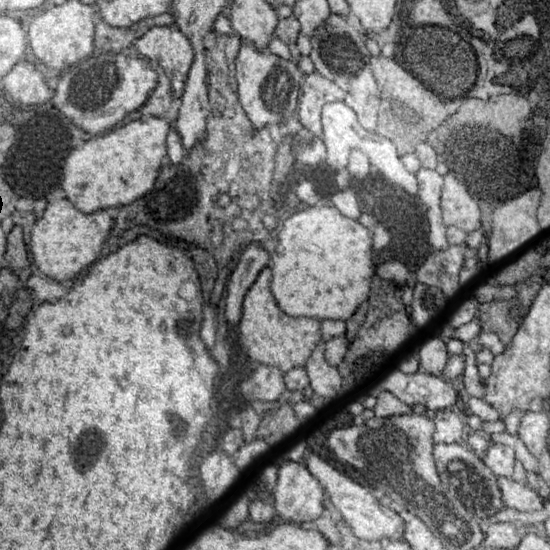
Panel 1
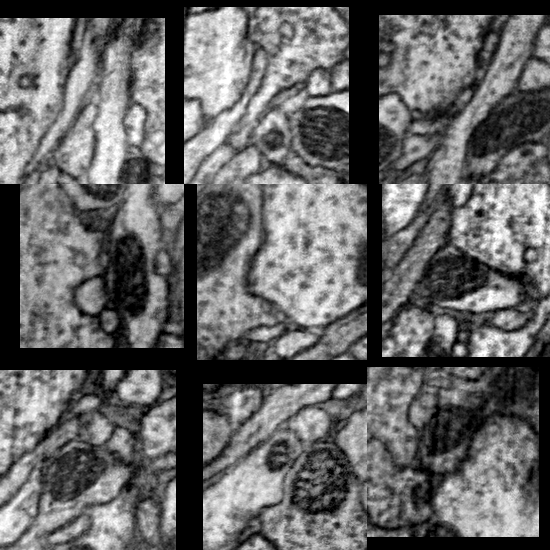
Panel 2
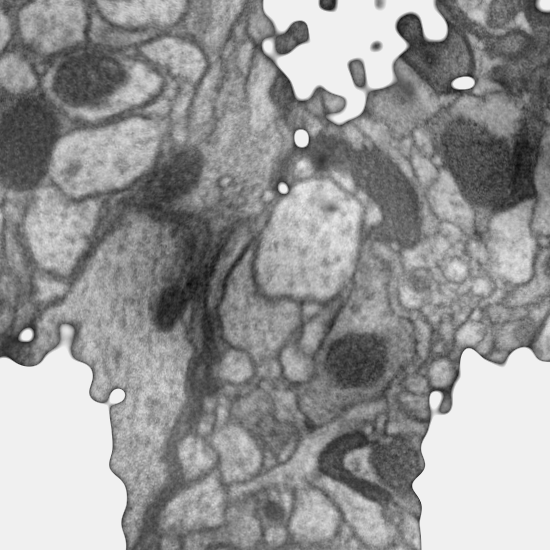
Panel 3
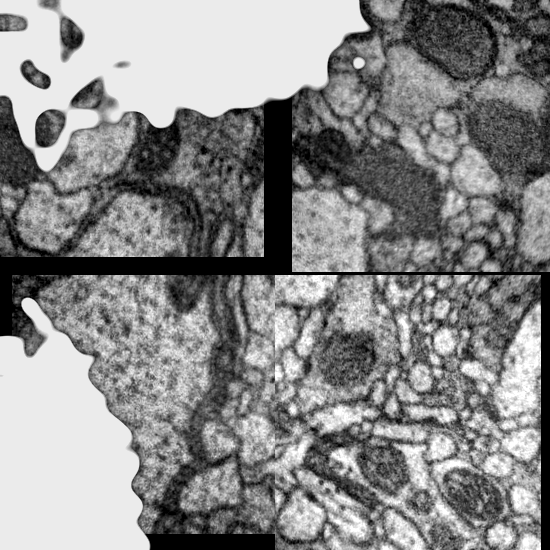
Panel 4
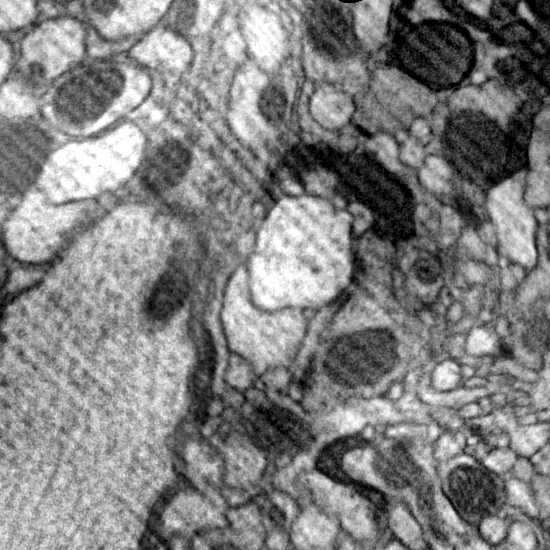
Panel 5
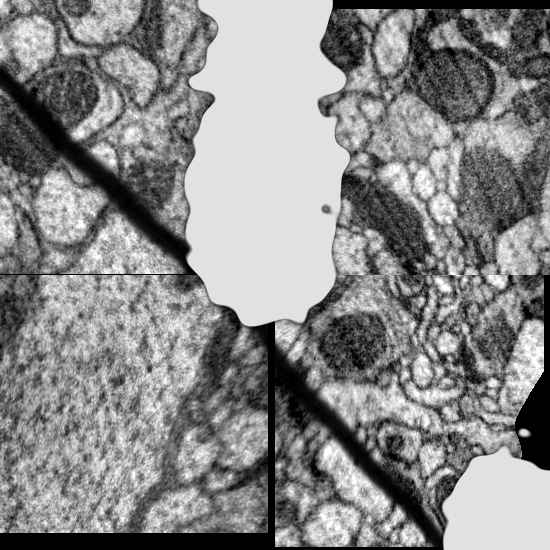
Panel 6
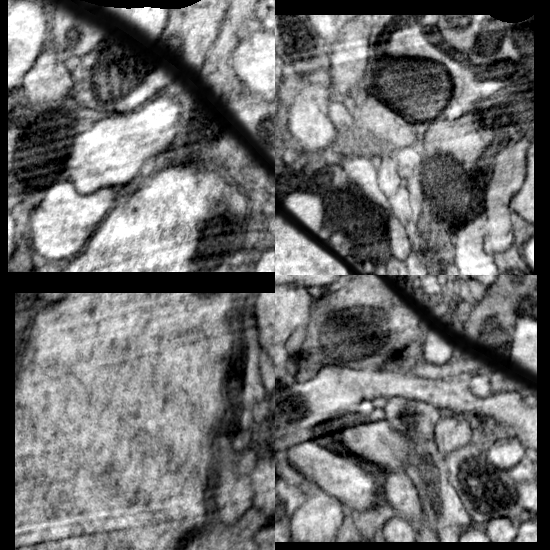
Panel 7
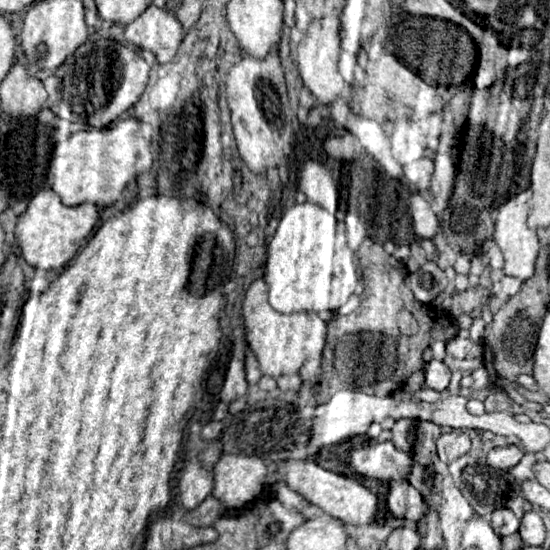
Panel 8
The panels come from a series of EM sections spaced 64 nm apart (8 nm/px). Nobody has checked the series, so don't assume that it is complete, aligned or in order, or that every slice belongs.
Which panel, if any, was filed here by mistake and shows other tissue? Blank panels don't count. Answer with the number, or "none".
2

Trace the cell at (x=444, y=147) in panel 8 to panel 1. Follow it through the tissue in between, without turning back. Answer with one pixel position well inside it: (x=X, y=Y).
(x=428, y=157)

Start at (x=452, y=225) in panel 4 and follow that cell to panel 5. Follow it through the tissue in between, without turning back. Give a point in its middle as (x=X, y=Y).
(x=386, y=150)

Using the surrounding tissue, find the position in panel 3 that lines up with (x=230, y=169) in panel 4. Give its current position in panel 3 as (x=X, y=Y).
(x=254, y=189)

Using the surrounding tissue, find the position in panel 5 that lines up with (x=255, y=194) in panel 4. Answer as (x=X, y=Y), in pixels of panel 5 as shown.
(x=265, y=222)

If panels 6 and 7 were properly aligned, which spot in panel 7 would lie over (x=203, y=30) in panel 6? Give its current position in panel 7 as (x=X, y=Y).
(x=227, y=26)

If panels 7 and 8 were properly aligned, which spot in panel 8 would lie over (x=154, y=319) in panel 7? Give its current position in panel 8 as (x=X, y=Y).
(x=141, y=317)

